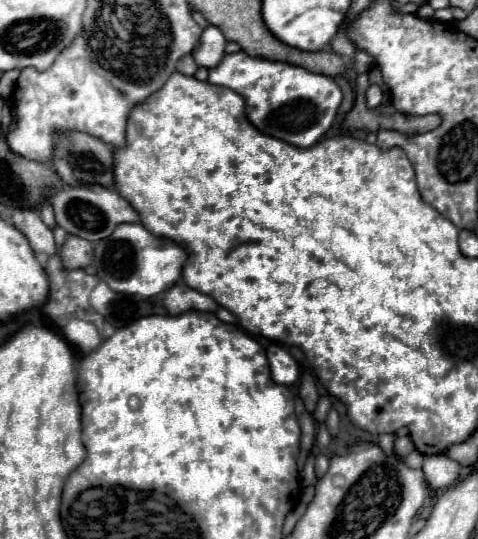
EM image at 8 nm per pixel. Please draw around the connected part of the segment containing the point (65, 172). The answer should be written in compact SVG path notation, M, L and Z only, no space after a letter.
M82 132L64 134L56 140L54 160L50 166L54 168L54 172L62 178L66 186L84 186L84 184L98 184L104 188L114 186L114 170L112 170L114 168L114 148Z

